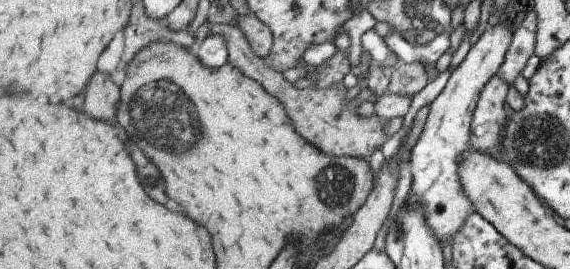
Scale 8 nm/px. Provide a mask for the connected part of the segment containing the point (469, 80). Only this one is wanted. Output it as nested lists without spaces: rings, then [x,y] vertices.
[[[503,19],[499,23],[487,25],[487,29],[471,45],[465,59],[453,69],[441,93],[429,105],[423,131],[411,149],[409,163],[411,163],[413,183],[405,205],[417,203],[423,207],[427,225],[433,229],[439,241],[445,241],[447,237],[455,237],[459,233],[459,227],[463,227],[465,217],[475,211],[461,189],[461,181],[457,175],[457,159],[469,147],[469,127],[479,95],[485,83],[499,71],[505,53],[511,47],[511,41],[513,41],[511,25],[507,25]]]

